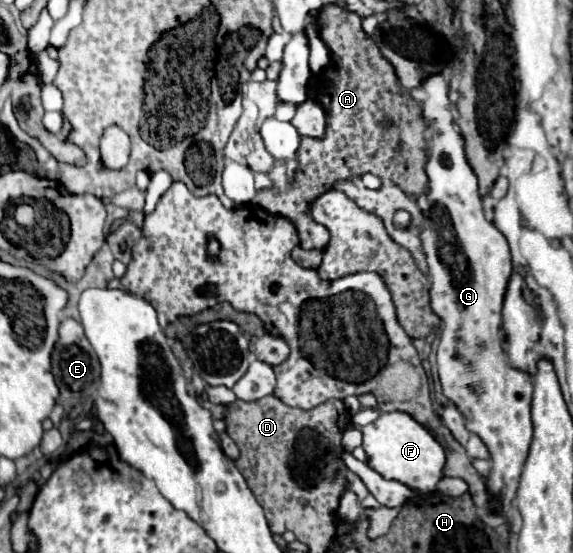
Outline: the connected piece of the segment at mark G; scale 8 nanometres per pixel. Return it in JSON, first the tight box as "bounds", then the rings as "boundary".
{"bounds":[421,75,533,527],"boundary":[[[429,75],[423,79],[421,91],[427,93],[427,99],[421,101],[423,107],[423,117],[427,125],[431,125],[435,131],[433,135],[433,145],[431,145],[431,155],[427,161],[427,177],[429,177],[429,193],[427,193],[427,203],[429,203],[429,217],[425,219],[425,229],[421,233],[423,249],[427,255],[429,263],[429,277],[431,277],[431,307],[433,311],[441,317],[443,327],[441,327],[441,337],[439,337],[439,347],[437,347],[437,367],[439,367],[439,381],[443,395],[455,403],[455,407],[461,411],[465,417],[465,427],[479,435],[481,441],[487,445],[493,461],[493,473],[487,477],[487,487],[493,495],[497,495],[503,503],[503,513],[501,515],[487,515],[485,523],[491,527],[497,527],[507,521],[505,511],[511,503],[511,499],[517,493],[521,469],[525,465],[527,453],[529,453],[529,443],[533,437],[533,427],[531,427],[531,393],[533,393],[533,381],[527,371],[515,369],[509,365],[507,355],[501,347],[501,305],[503,305],[503,295],[505,287],[511,275],[511,255],[509,255],[509,245],[505,235],[495,229],[493,223],[489,223],[483,215],[483,205],[481,197],[477,193],[477,177],[473,169],[469,167],[463,151],[463,137],[459,135],[457,125],[453,123],[451,117],[451,101],[449,101],[449,89],[445,77],[439,75]]]}

